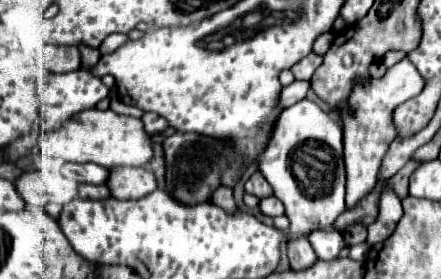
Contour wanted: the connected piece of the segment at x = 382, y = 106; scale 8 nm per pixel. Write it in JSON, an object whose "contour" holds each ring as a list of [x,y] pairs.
{"contour":[[[402,59],[394,67],[386,71],[380,79],[370,79],[370,85],[366,87],[364,81],[356,85],[350,99],[354,103],[354,109],[344,115],[344,163],[346,163],[346,207],[356,207],[366,195],[374,191],[378,185],[378,169],[380,163],[390,147],[390,143],[396,137],[396,129],[392,123],[392,111],[396,105],[420,95],[424,89],[424,79],[420,77],[418,69],[408,63],[408,59]]]}

